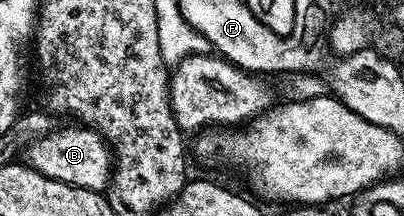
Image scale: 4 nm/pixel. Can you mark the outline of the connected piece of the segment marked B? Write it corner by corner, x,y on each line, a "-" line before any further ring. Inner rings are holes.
84,125
76,126
56,129
50,135
29,143
28,166
43,173
43,177
51,177
55,181
63,181
67,185
75,185
88,191
104,192
113,178
114,152
98,131

